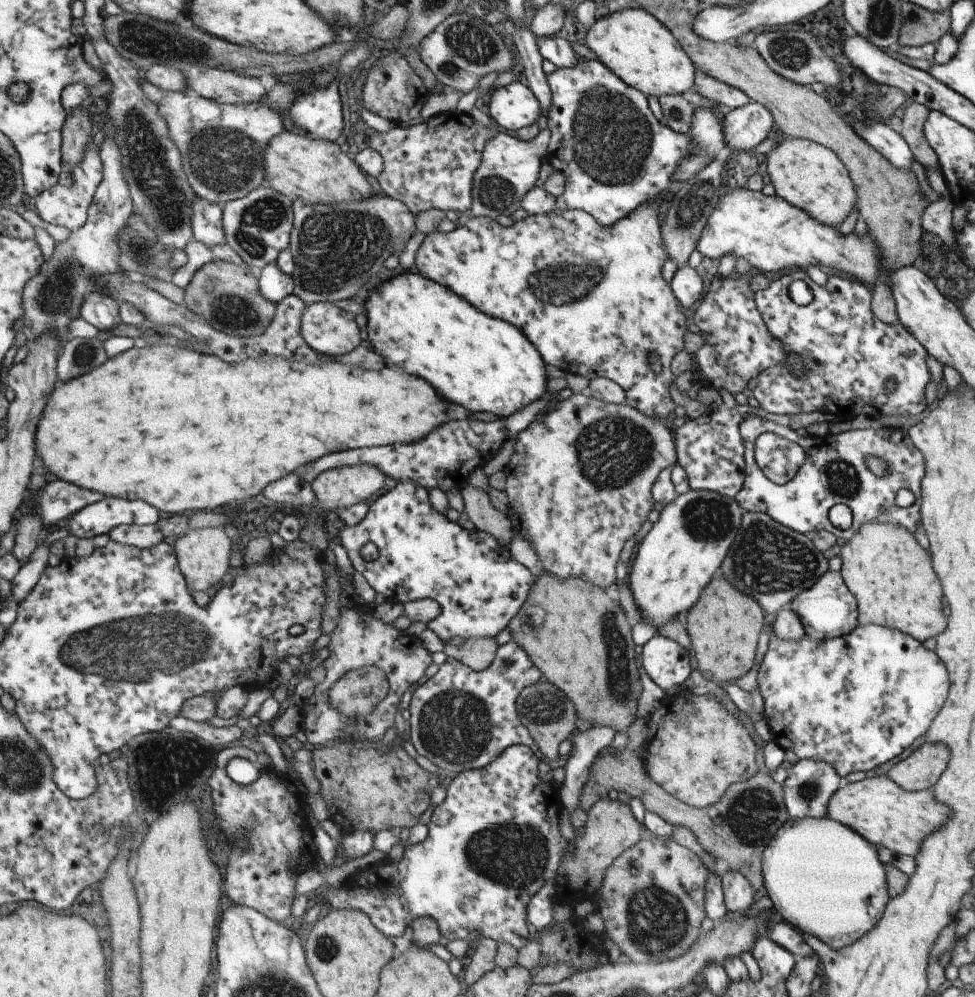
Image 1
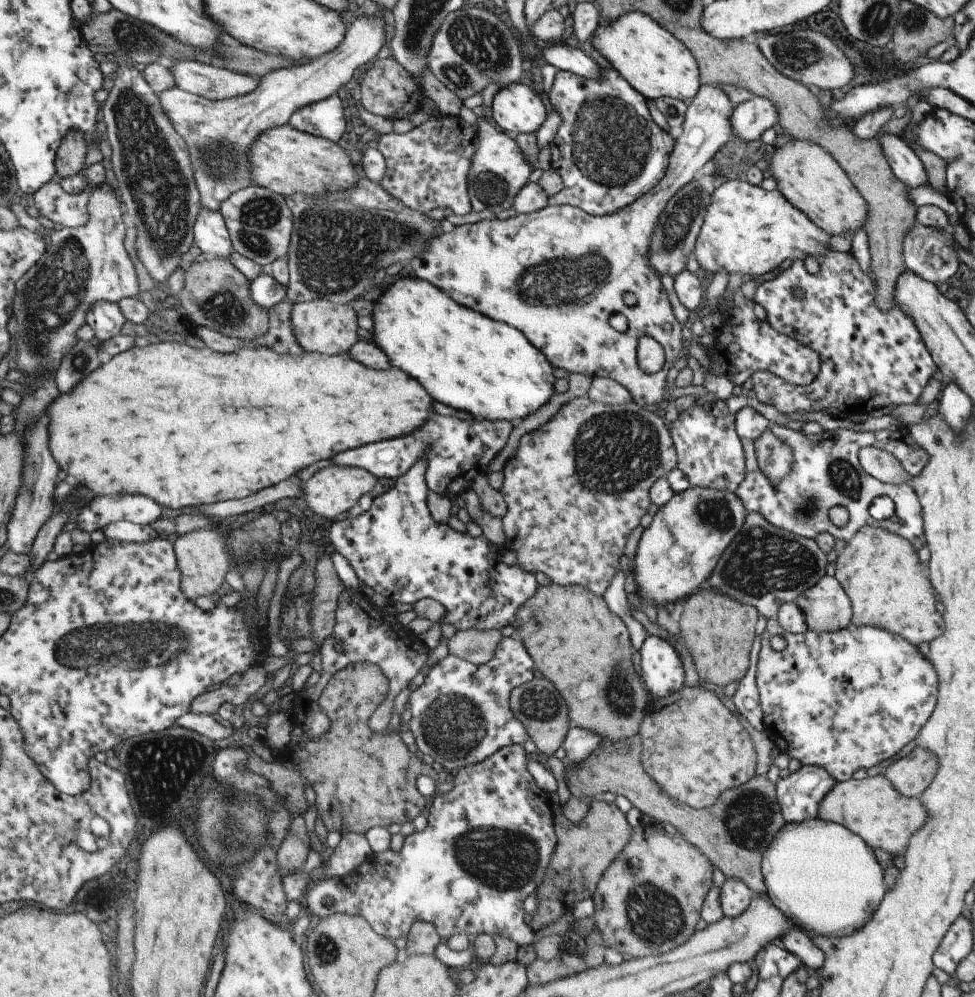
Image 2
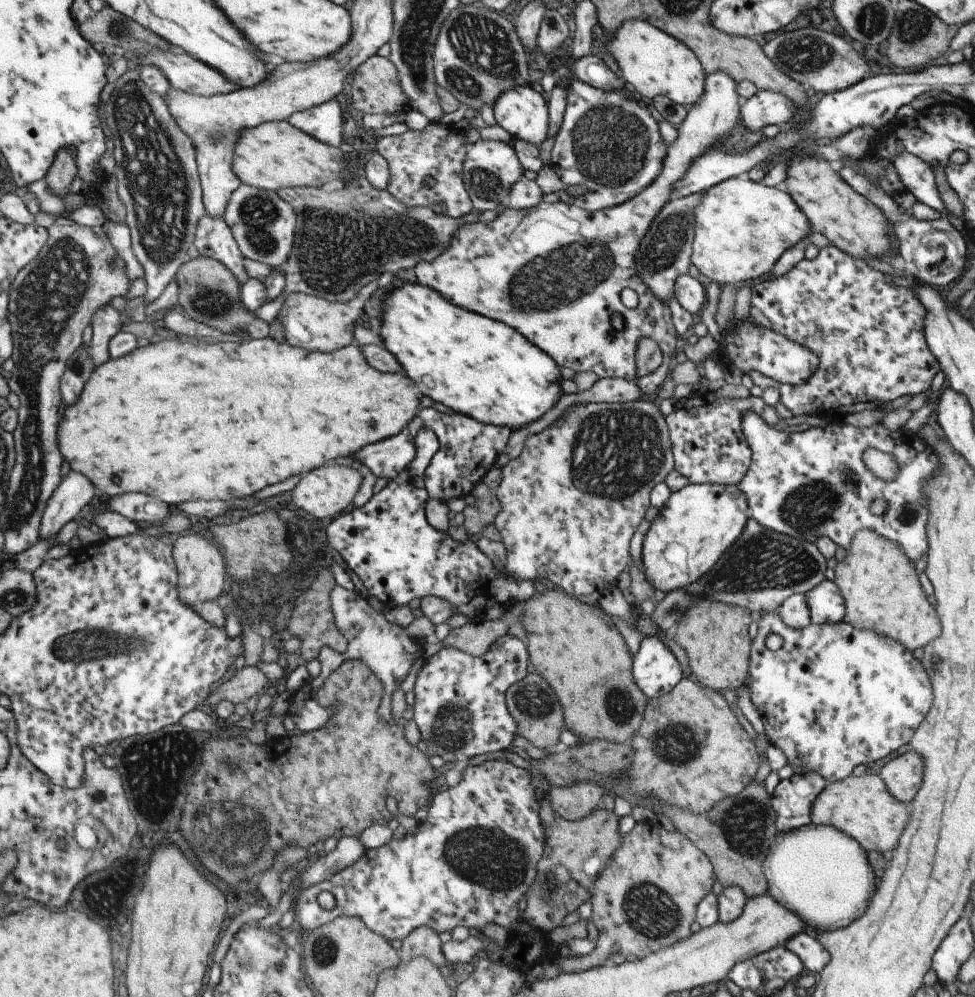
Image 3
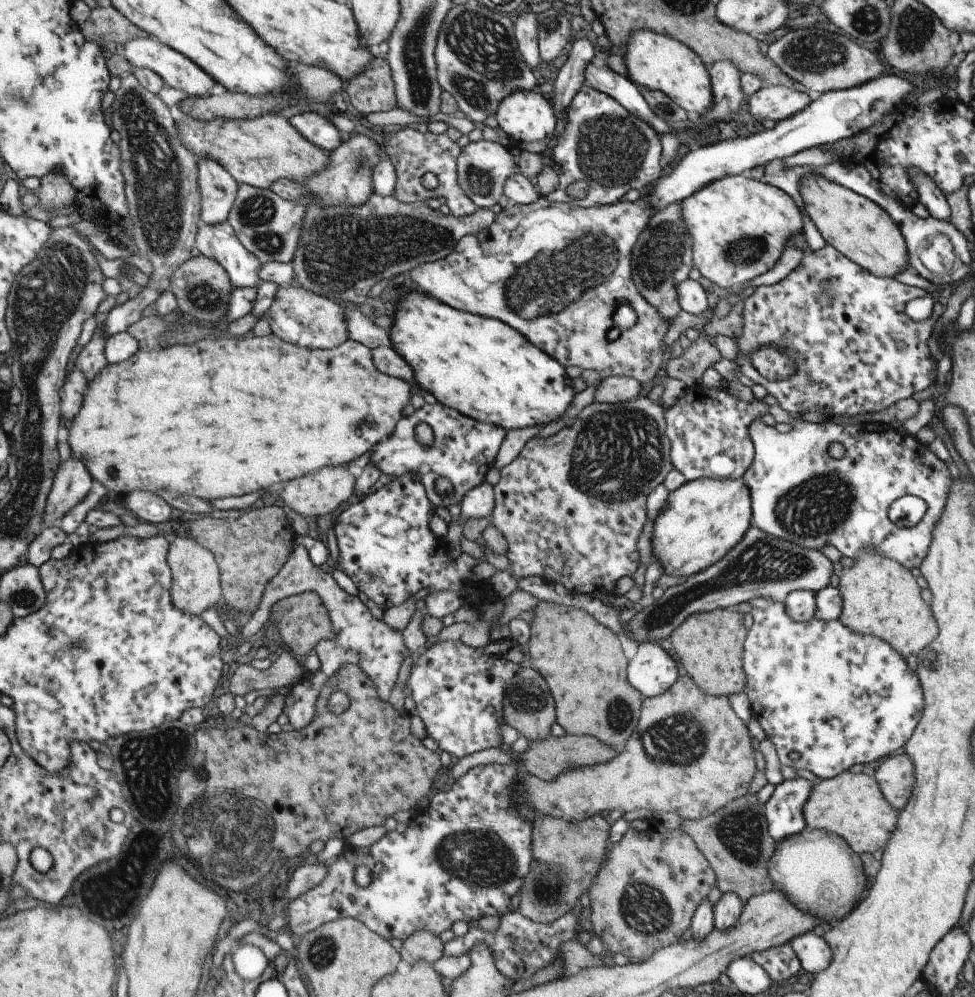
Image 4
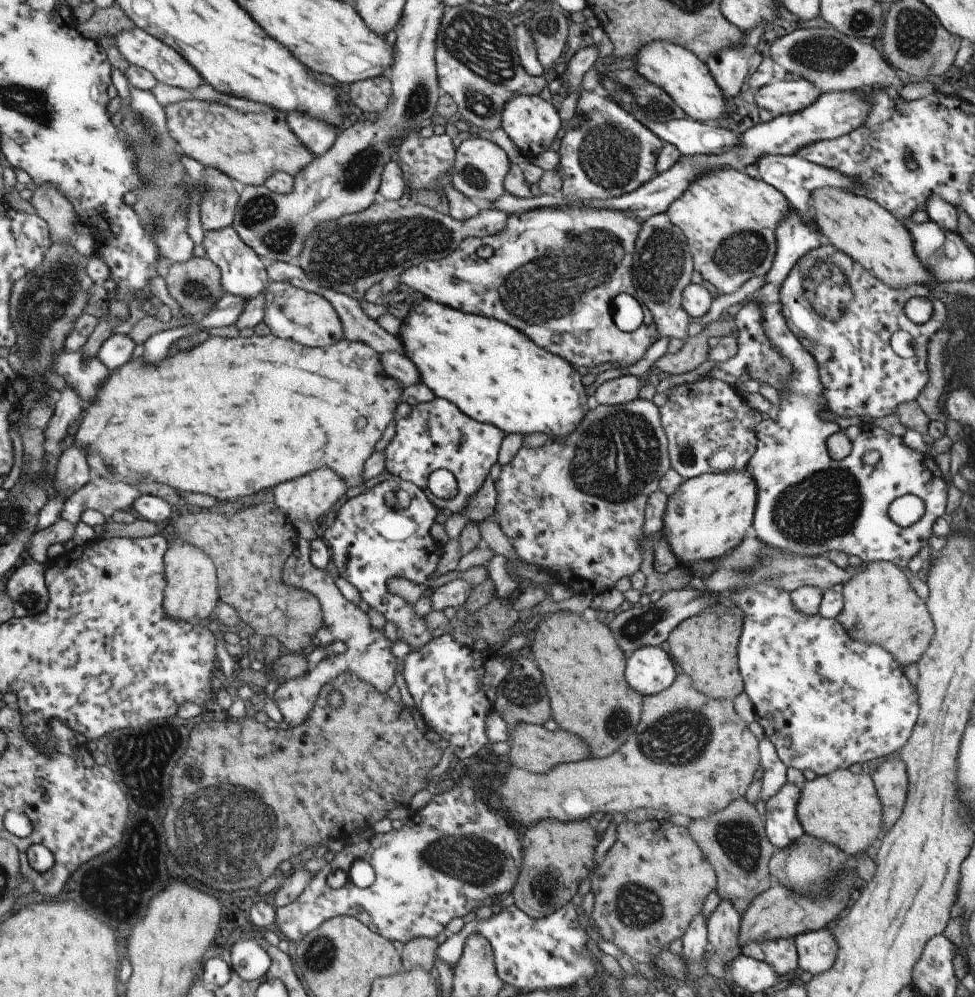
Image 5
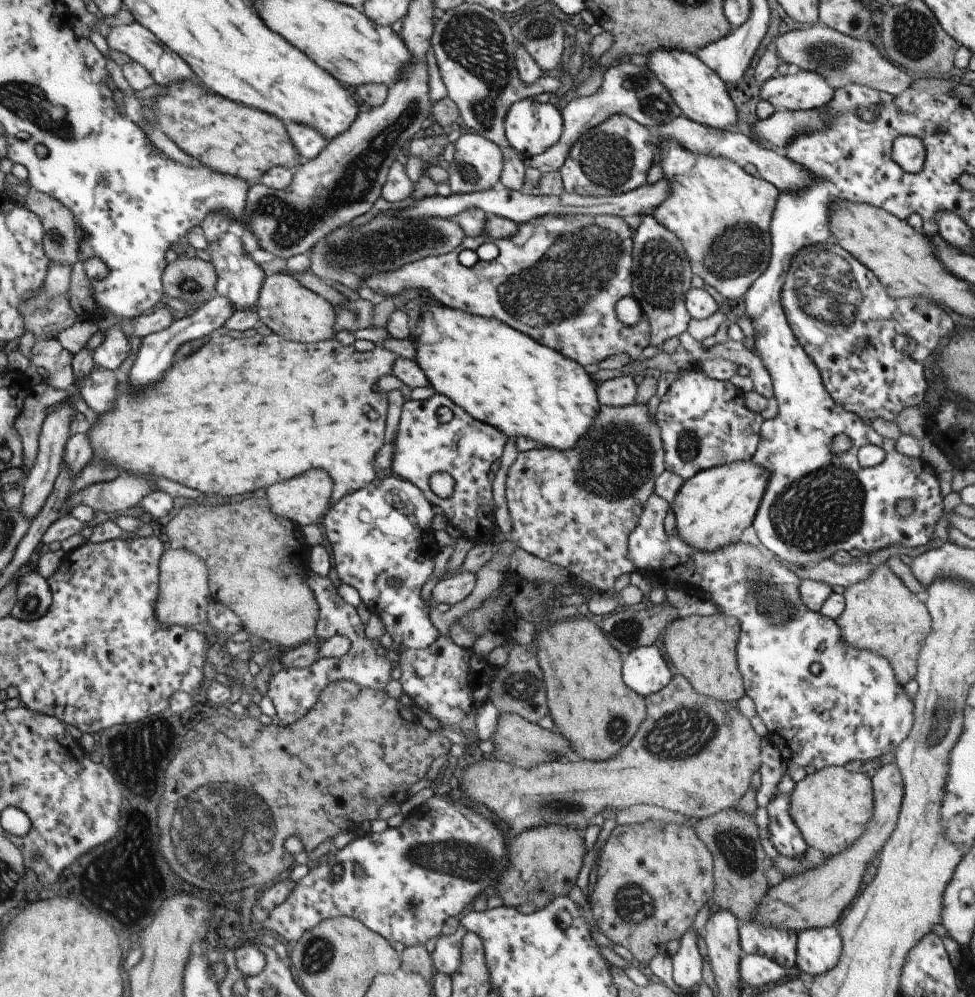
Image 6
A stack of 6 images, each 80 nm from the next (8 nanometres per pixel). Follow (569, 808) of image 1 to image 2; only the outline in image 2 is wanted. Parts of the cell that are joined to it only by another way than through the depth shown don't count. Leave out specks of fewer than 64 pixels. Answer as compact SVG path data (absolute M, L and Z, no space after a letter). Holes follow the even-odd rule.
M571 726L567 731L561 746L566 752L562 762L567 769L571 769L584 760L603 742L600 734L587 729Z

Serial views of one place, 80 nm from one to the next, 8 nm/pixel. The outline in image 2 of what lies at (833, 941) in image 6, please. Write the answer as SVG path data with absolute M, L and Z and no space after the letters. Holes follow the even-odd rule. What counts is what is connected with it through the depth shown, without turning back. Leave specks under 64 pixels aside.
M795 926L780 934L777 942L794 954L806 968L819 969L824 959L823 953L812 943L810 935Z

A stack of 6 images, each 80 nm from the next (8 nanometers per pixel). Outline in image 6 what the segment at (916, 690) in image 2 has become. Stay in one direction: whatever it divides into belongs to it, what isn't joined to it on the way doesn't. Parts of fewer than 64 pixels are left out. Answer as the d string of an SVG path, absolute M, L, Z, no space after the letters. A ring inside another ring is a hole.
M655 493L646 500L637 524L629 533L627 539L628 559L631 559L636 572L649 576L649 578L655 578L657 582L671 579L673 582L681 585L682 589L688 593L699 595L700 591L707 592L711 596L709 600L721 609L720 613L728 617L735 617L739 621L740 631L738 641L736 642L736 665L742 678L744 694L751 698L756 716L767 730L765 737L774 747L778 747L781 758L787 764L793 763L801 768L804 766L813 766L815 770L819 770L827 769L830 766L843 767L846 762L851 762L851 760L859 760L862 763L865 760L877 759L881 754L893 752L911 730L914 704L912 703L912 698L908 694L905 694L903 687L896 681L894 670L889 664L889 661L875 651L852 648L851 645L848 645L841 638L839 627L834 620L822 616L818 612L805 609L797 592L800 580L793 574L791 568L763 548L757 548L753 544L739 541L706 553L705 551L693 550L690 546L681 542L677 535L666 536L665 530L663 530L663 518L667 514L668 507L668 502Z

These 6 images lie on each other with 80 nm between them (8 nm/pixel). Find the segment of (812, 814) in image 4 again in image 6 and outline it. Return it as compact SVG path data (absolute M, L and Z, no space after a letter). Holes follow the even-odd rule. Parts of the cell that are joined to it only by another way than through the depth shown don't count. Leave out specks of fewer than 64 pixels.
M830 766L805 775L790 792L789 816L802 834L807 846L823 855L836 855L848 849L864 833L872 817L873 795L870 778Z

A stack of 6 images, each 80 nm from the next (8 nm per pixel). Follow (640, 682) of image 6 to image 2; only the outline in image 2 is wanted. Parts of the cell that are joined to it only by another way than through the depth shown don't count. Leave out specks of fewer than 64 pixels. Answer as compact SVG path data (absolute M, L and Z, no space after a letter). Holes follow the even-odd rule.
M649 635L644 638L638 652L641 678L647 694L665 697L683 686L683 664L668 641Z

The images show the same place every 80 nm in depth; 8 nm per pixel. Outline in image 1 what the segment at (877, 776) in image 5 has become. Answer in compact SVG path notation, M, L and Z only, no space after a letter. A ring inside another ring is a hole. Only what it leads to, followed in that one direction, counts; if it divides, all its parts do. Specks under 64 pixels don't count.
M923 743L913 750L904 760L899 760L886 773L886 775L899 788L906 791L920 791L932 788L945 770L949 760L948 748L943 743Z

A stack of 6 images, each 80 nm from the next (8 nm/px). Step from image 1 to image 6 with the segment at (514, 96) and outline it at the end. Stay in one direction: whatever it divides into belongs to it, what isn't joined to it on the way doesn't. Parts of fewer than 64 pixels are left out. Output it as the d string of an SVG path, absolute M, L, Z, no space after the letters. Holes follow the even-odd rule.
M529 98L513 102L504 116L504 135L508 144L523 158L538 155L553 146L562 131L560 112L550 103L541 103Z

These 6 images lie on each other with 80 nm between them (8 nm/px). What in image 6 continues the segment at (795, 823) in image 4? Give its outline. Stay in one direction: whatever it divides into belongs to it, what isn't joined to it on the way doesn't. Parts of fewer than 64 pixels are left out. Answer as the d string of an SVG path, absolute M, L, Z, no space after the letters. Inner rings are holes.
M777 793L766 804L767 840L779 855L801 857L808 847L793 819L789 816L790 793Z

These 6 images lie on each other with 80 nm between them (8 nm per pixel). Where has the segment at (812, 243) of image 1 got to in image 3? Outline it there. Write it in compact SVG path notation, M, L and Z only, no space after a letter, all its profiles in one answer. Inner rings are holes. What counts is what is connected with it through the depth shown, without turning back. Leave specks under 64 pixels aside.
M731 177L710 186L704 195L702 194L698 205L693 207L692 213L695 226L690 263L703 276L723 285L749 281L767 274L784 250L795 246L811 233L807 217L795 206L793 199L782 187L761 186L749 179Z

